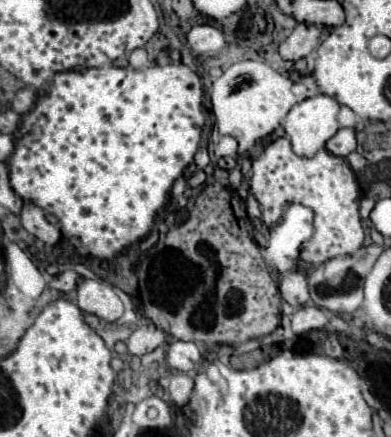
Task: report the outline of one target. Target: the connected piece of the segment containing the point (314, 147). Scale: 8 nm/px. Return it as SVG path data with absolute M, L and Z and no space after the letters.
M327 94L311 96L295 104L285 118L285 134L291 140L293 152L311 158L325 142L337 134L339 102Z

